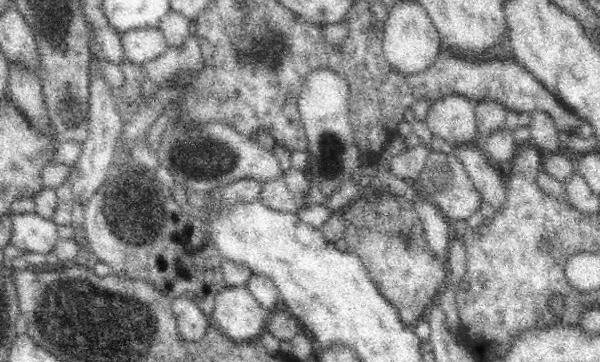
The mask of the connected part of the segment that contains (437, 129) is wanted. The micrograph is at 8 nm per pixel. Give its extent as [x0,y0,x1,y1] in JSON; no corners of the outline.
[423,96,477,144]

